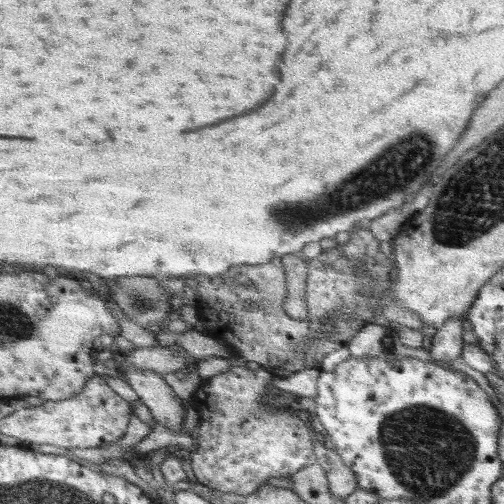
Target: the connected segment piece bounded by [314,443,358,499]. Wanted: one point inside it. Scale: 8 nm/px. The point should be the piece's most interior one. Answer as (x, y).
(342, 482)

